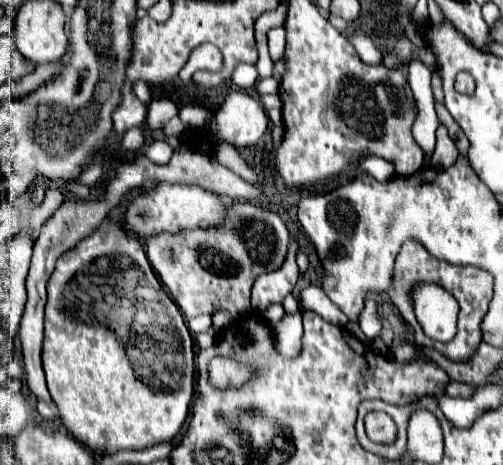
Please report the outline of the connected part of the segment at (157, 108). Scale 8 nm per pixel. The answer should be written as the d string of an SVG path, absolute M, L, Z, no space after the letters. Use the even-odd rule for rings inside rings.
M155 97L153 103L149 105L149 115L147 115L147 127L155 131L163 131L165 123L171 119L171 115L177 115L177 107L163 97Z

